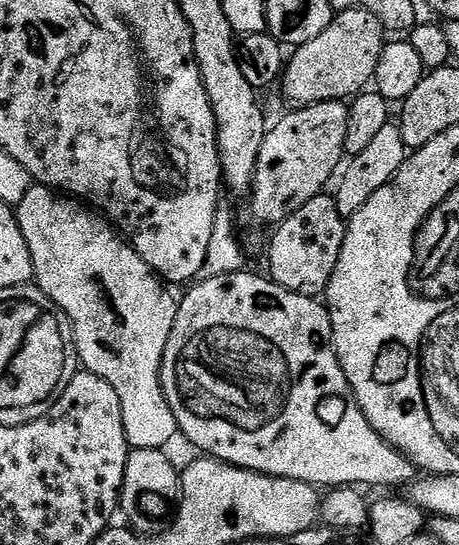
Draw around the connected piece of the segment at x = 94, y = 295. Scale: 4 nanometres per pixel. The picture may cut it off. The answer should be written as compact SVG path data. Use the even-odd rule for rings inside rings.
M34 184L32 189L27 191L27 195L16 205L17 222L23 231L23 239L27 239L27 247L31 251L31 263L33 264L33 275L37 288L41 289L63 310L69 320L73 322L71 341L77 344L77 353L81 356L81 361L88 372L99 375L111 387L115 387L115 395L119 395L119 407L123 411L123 431L127 435L127 443L130 449L165 449L173 441L173 436L178 436L179 430L175 411L171 411L171 403L167 403L167 395L161 386L161 364L167 351L167 339L171 339L171 327L175 327L175 315L179 304L178 298L172 297L168 293L160 277L154 273L147 263L143 263L140 255L133 250L132 245L121 236L118 230L114 229L100 213L94 211L90 206L66 195L58 193L56 189L49 189L45 185Z

